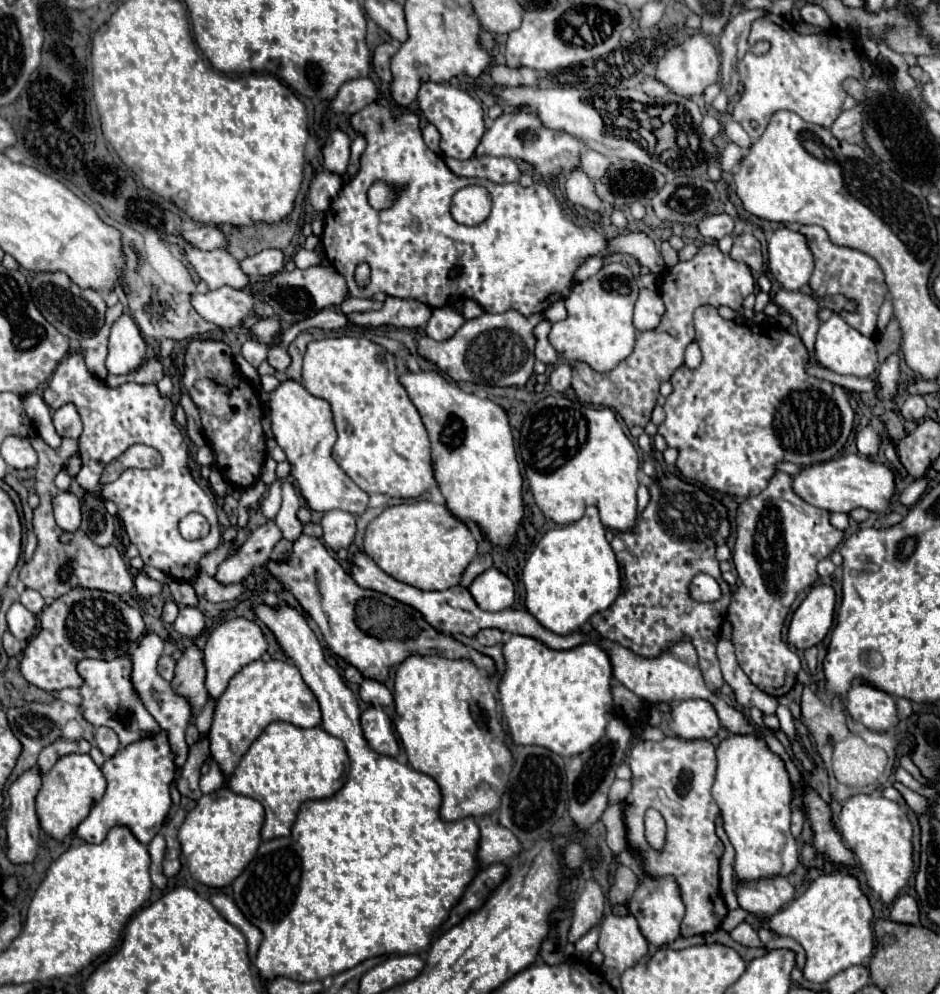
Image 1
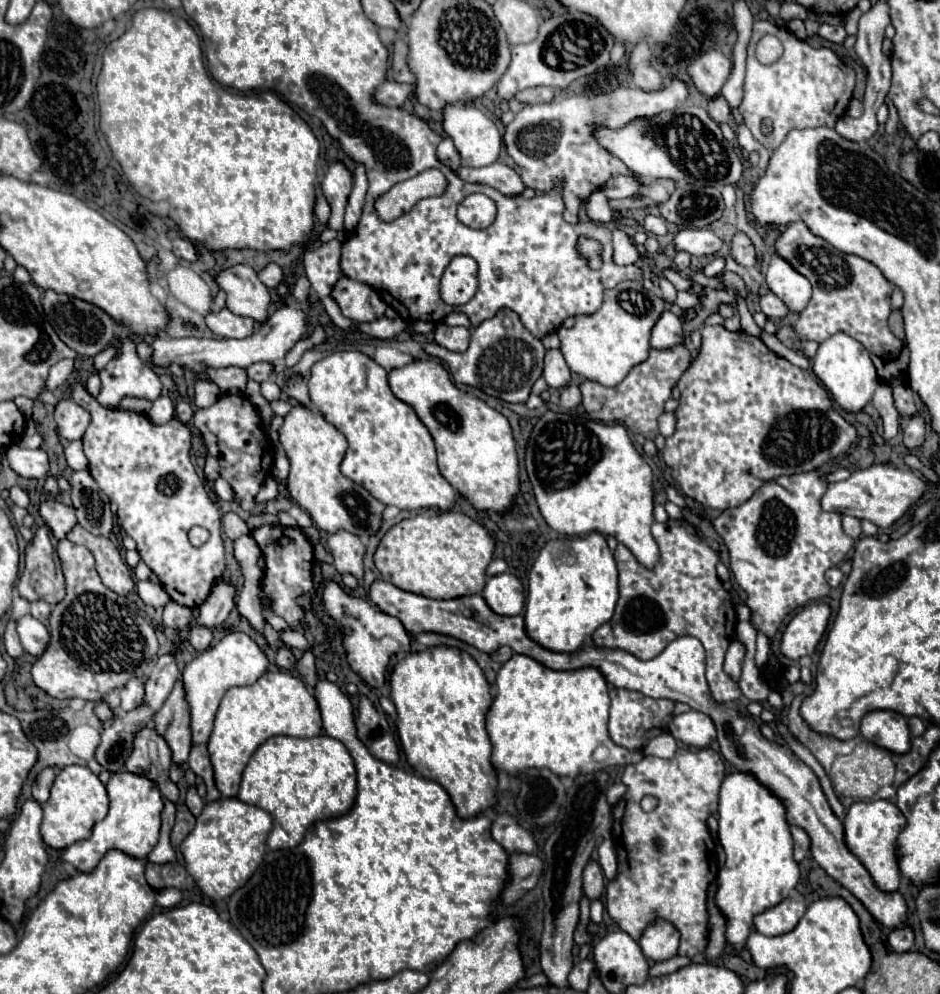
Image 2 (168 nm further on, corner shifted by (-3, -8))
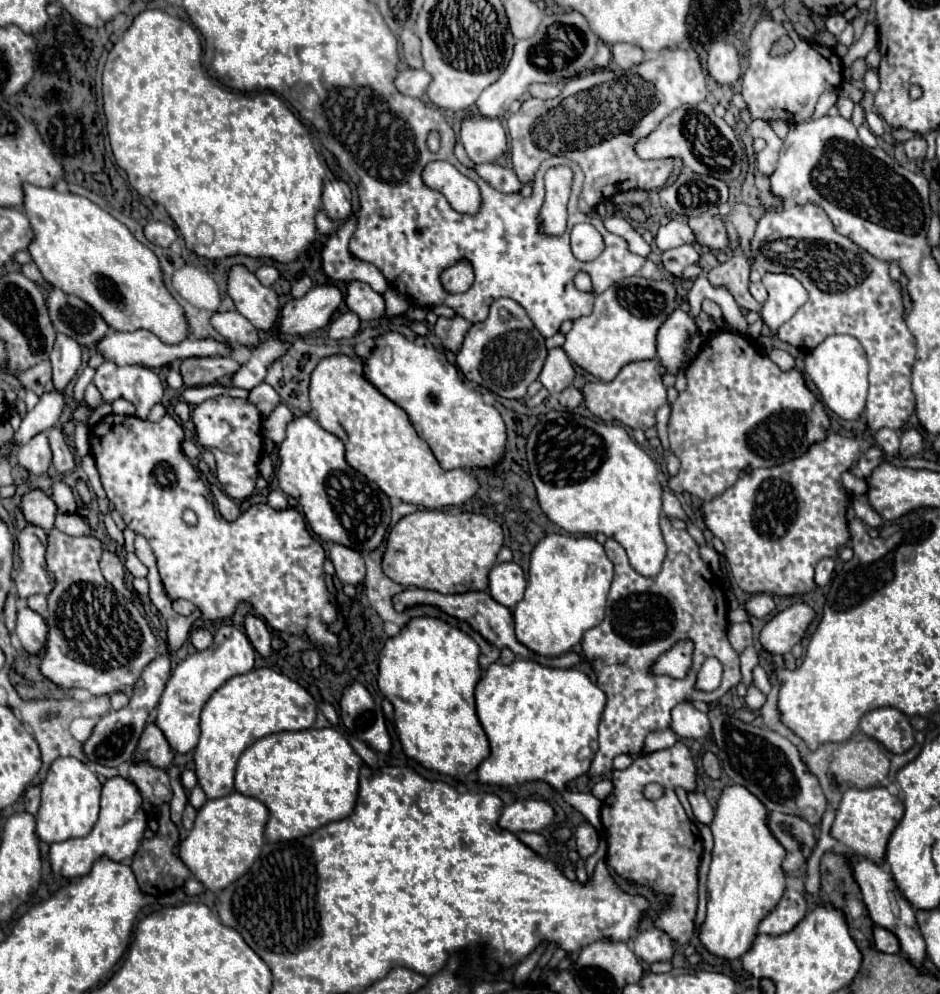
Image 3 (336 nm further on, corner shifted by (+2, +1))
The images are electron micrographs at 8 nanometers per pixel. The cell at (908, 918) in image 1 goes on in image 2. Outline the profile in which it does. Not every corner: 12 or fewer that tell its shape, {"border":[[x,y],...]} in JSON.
{"border":[[909,925],[895,927],[887,939],[893,951],[911,951],[915,935]]}

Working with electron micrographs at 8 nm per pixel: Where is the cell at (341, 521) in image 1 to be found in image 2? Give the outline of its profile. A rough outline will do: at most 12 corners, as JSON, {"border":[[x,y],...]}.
{"border":[[335,531],[327,539],[339,573],[363,579],[365,547],[357,535]]}

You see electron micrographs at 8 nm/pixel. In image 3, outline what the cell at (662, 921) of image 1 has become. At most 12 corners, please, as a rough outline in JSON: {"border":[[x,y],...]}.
{"border":[[658,928],[638,932],[632,950],[648,964],[670,962],[672,940]]}

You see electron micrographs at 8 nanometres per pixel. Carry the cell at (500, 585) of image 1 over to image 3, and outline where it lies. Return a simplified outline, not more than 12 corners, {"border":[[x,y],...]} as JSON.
{"border":[[516,562],[490,570],[488,594],[506,608],[524,598],[526,578]]}

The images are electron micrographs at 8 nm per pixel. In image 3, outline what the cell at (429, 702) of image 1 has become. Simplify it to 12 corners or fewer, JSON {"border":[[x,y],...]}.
{"border":[[444,620],[384,642],[404,752],[464,780],[490,754],[480,648]]}

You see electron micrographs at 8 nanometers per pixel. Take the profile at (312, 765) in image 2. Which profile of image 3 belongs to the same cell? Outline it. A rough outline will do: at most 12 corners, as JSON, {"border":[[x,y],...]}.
{"border":[[334,728],[278,732],[236,790],[294,836],[352,814],[362,758]]}

